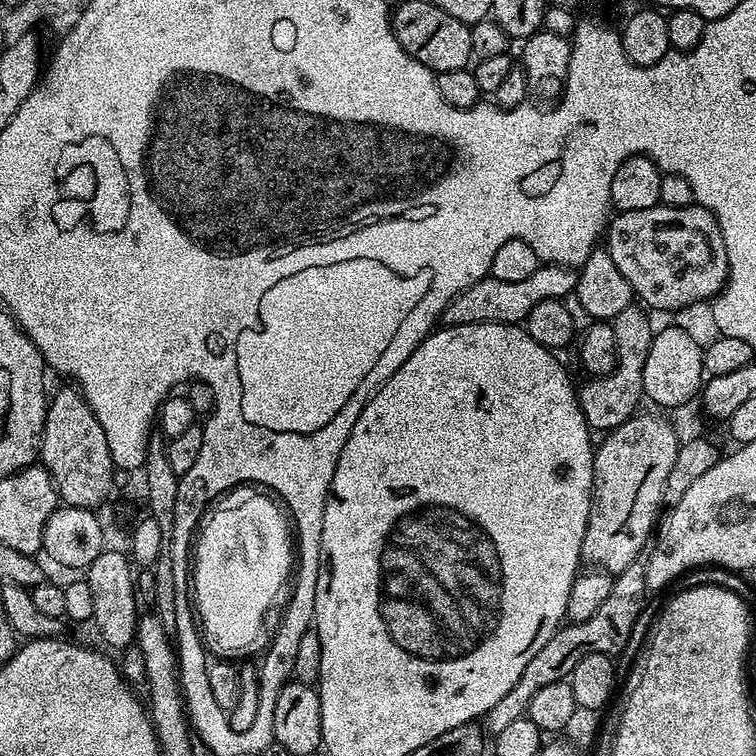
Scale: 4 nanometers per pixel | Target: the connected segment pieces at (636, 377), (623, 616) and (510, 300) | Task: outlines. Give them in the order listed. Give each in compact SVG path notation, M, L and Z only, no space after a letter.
M635 303L630 306L626 306L626 310L621 310L620 313L617 314L610 321L612 325L612 329L614 330L614 342L616 343L616 368L610 374L606 374L605 376L593 376L591 378L585 379L585 384L582 383L578 388L578 395L580 398L580 405L582 406L582 414L586 418L586 422L588 423L589 429L597 430L596 428L604 428L603 430L611 430L613 428L617 428L618 426L622 426L622 422L626 422L631 418L631 416L637 415L638 409L636 408L640 404L640 400L643 401L645 399L644 387L642 386L642 369L646 367L646 354L650 354L650 342L652 341L652 337L654 335L654 327L652 328L652 320L647 316L649 313L645 311L643 307L637 306Z
M636 559L634 563L612 581L610 598L586 618L586 622L574 624L565 623L556 629L554 635L548 639L546 646L530 658L526 665L526 670L522 670L522 678L506 694L506 698L498 701L498 706L494 706L488 711L487 716L483 717L482 724L489 733L495 734L506 730L510 722L518 722L525 719L530 704L530 698L542 690L542 686L550 686L550 682L568 680L572 671L582 662L588 654L604 654L613 658L619 657L618 654L632 640L632 631L636 628L636 623L640 620L640 611L644 608L644 595L649 595L650 589L646 582L646 566L643 559Z
M556 264L536 268L534 274L530 274L530 278L522 278L522 282L502 282L489 274L453 298L446 306L442 320L445 325L520 324L530 310L538 306L538 302L571 297L576 290L576 277L573 269L559 268Z

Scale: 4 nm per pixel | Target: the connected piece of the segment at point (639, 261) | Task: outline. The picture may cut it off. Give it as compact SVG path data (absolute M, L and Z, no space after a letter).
M658 203L646 210L616 212L607 225L606 240L607 236L606 247L610 258L614 258L614 266L618 266L618 270L622 270L622 278L630 282L635 299L645 300L640 302L649 309L661 308L664 312L672 312L675 308L688 308L703 300L708 302L728 283L728 259L722 230L711 210L698 203L681 208Z

